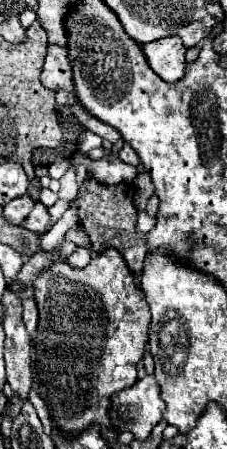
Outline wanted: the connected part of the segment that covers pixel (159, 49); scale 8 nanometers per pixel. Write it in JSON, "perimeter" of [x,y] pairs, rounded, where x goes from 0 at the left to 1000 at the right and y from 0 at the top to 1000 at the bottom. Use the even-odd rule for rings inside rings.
{"perimeter":[[[722,82],[643,96],[626,114],[670,158],[731,185],[767,185],[819,163],[819,131],[811,131],[819,109],[784,82]]]}

